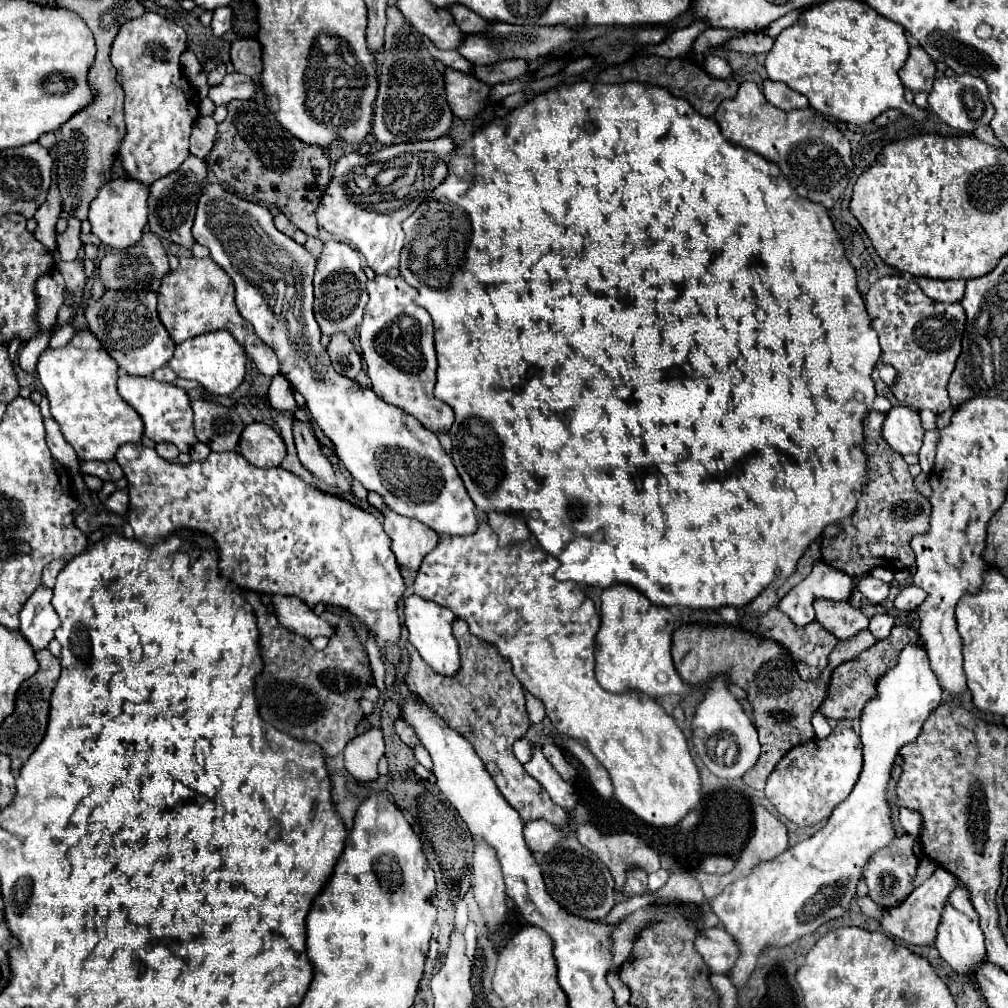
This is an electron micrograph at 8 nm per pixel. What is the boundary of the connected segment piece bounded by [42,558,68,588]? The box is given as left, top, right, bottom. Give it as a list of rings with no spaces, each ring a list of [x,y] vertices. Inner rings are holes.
[[[62,558],[62,560],[54,560],[52,564],[48,564],[46,568],[44,568],[44,572],[42,572],[42,584],[44,586],[48,586],[48,588],[54,588],[54,582],[56,582],[56,576],[60,574],[60,570],[66,566],[66,558]]]

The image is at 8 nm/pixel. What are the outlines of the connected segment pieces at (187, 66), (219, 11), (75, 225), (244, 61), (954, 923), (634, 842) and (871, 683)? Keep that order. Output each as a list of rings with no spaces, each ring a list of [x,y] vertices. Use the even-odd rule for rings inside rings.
[[[186,50],[182,56],[180,56],[180,64],[182,64],[182,70],[184,70],[184,74],[188,76],[188,78],[192,78],[198,70],[200,70],[200,62],[198,62],[198,58],[194,56],[194,52],[192,50]]]
[[[228,6],[216,8],[212,16],[212,34],[214,36],[224,36],[232,28],[232,10]]]
[[[64,216],[68,220],[68,228],[58,234],[58,250],[60,260],[70,262],[78,258],[78,248],[82,246],[78,234],[80,234],[80,220],[76,216]]]
[[[240,38],[230,44],[230,62],[238,74],[246,74],[252,80],[260,76],[260,44],[252,38]]]
[[[958,886],[956,892],[952,892],[952,900],[948,900],[948,904],[944,908],[944,916],[942,916],[942,922],[938,928],[938,936],[936,936],[936,948],[940,952],[940,958],[956,974],[978,990],[978,984],[974,982],[976,968],[986,964],[988,958],[986,958],[986,948],[984,948],[984,934],[980,932],[976,912],[972,912],[972,904],[968,904],[968,894],[964,892],[962,886]]]
[[[586,824],[586,826],[580,826],[576,830],[576,838],[578,838],[578,842],[584,848],[594,852],[608,866],[608,870],[610,870],[610,874],[614,876],[614,882],[616,882],[616,892],[622,892],[622,888],[626,884],[626,876],[628,876],[630,870],[640,868],[640,870],[651,871],[652,873],[661,868],[660,856],[652,848],[648,848],[634,834],[628,834],[628,832],[622,832],[622,834],[602,834],[602,832],[598,832],[596,826]]]
[[[898,624],[898,626],[892,628],[892,632],[890,632],[890,636],[886,640],[876,642],[872,648],[868,648],[860,656],[856,656],[856,660],[840,664],[836,668],[836,672],[832,674],[832,682],[830,682],[830,688],[828,688],[828,698],[822,702],[822,706],[819,708],[820,712],[826,718],[834,720],[844,720],[845,718],[854,720],[854,718],[860,718],[860,714],[862,714],[862,710],[866,706],[866,682],[868,682],[868,700],[872,700],[876,696],[876,684],[878,684],[878,680],[890,668],[896,666],[898,656],[904,650],[904,646],[918,644],[918,642],[920,640],[918,640],[918,632],[914,630],[914,626],[910,626],[910,624]]]

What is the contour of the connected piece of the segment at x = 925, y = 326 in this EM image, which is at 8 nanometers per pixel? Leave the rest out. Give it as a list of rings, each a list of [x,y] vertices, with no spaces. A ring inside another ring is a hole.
[[[884,276],[876,280],[870,290],[866,292],[866,306],[872,316],[872,326],[876,328],[880,336],[880,348],[882,348],[882,358],[880,362],[892,364],[898,370],[898,380],[890,388],[890,392],[908,408],[914,410],[932,410],[934,414],[940,414],[950,408],[950,396],[948,396],[948,378],[956,366],[956,358],[960,354],[960,342],[962,334],[966,328],[966,312],[964,308],[956,304],[946,304],[946,302],[934,302],[928,298],[916,280],[912,276]]]

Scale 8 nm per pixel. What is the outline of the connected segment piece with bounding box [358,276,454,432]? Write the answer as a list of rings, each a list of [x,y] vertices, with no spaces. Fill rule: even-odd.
[[[374,276],[372,280],[368,280],[368,294],[370,294],[370,300],[368,300],[366,310],[364,310],[364,320],[362,320],[362,326],[360,326],[360,332],[358,332],[358,340],[360,340],[360,346],[362,346],[362,356],[364,356],[364,362],[366,362],[366,368],[368,368],[368,376],[370,376],[374,394],[380,396],[388,404],[400,406],[406,414],[412,414],[416,420],[420,420],[424,426],[428,426],[428,430],[448,432],[448,428],[454,422],[454,412],[448,404],[436,400],[436,396],[432,394],[434,384],[436,384],[434,330],[432,330],[430,314],[414,302],[414,298],[418,294],[416,288],[408,286],[402,276],[396,276],[396,278]],[[408,344],[414,344],[418,348],[420,356],[412,356],[406,350]]]

